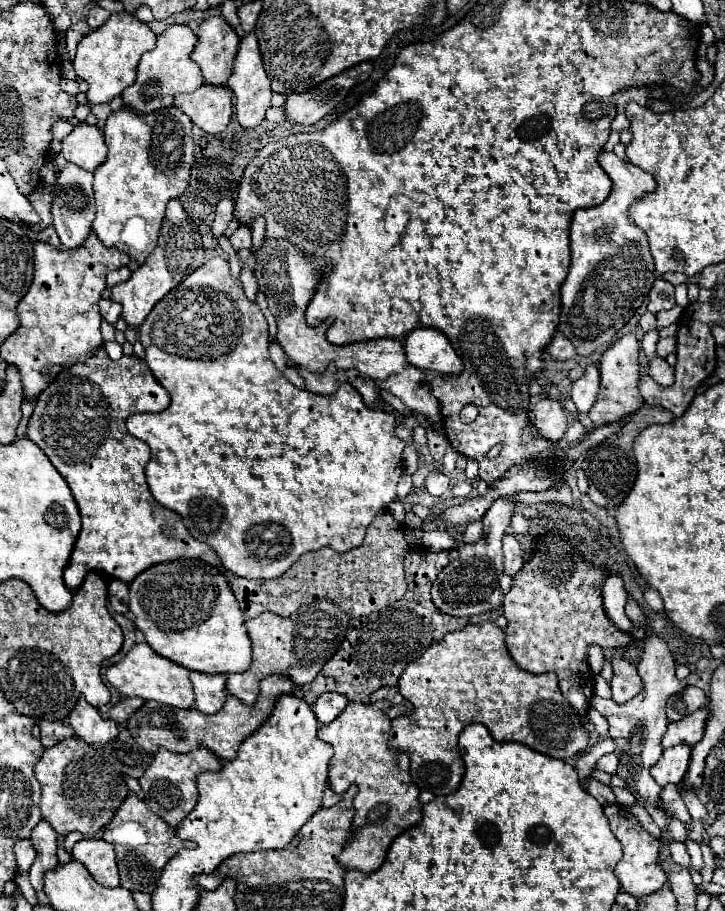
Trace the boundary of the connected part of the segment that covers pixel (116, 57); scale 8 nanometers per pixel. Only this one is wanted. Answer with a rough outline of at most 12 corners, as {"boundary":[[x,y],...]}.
{"boundary":[[123,11],[91,31],[73,61],[89,103],[135,83],[155,33]]}

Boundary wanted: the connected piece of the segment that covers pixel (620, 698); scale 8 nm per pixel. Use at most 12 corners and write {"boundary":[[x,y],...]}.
{"boundary":[[613,657],[611,691],[615,703],[639,695],[637,667]]}

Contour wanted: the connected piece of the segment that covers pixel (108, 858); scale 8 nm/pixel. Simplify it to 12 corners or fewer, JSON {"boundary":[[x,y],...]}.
{"boundary":[[83,839],[71,851],[103,887],[119,887],[113,845]]}

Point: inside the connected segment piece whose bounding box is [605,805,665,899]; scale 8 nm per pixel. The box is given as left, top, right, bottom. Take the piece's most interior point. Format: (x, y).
(637, 872)

